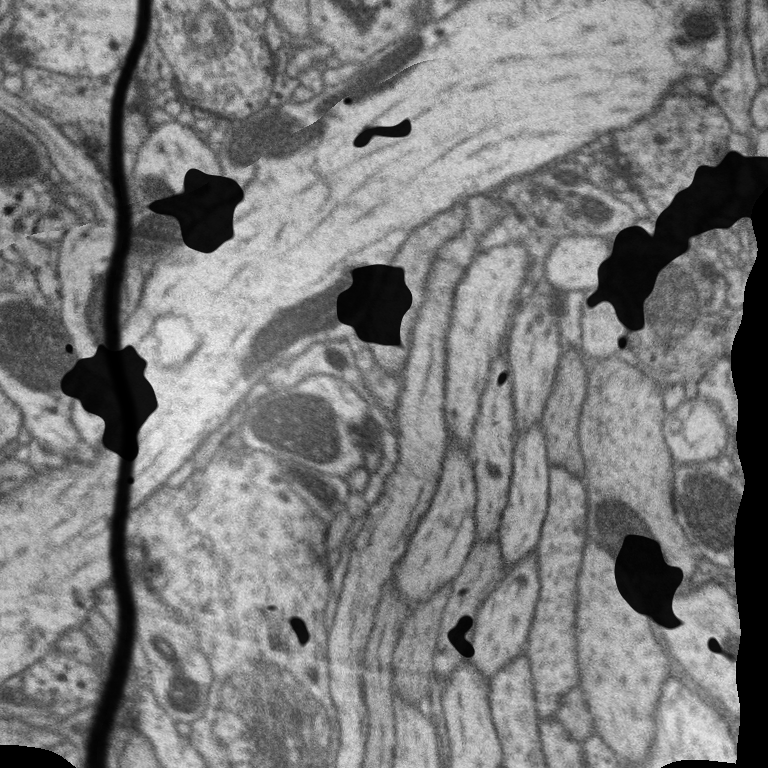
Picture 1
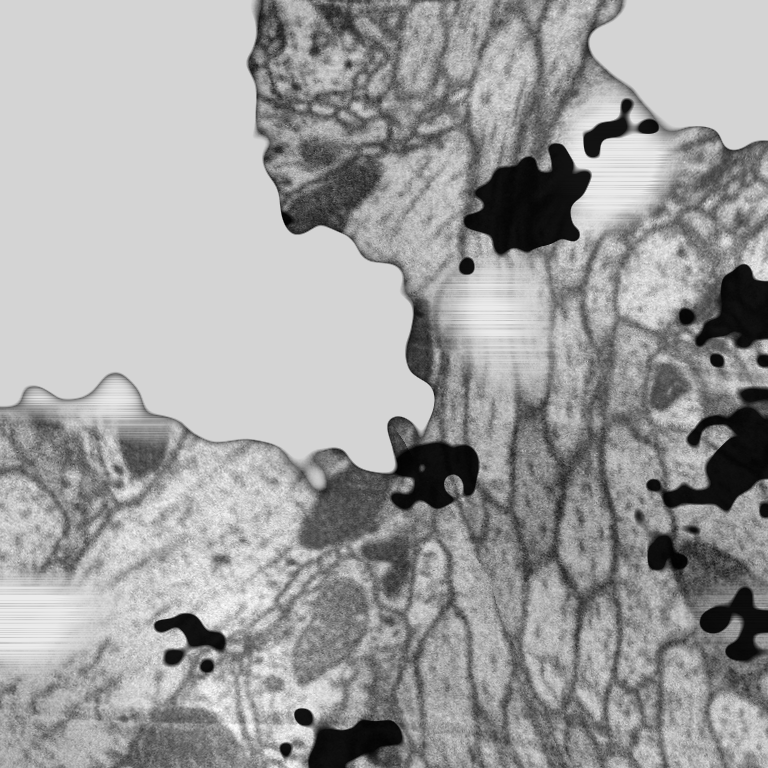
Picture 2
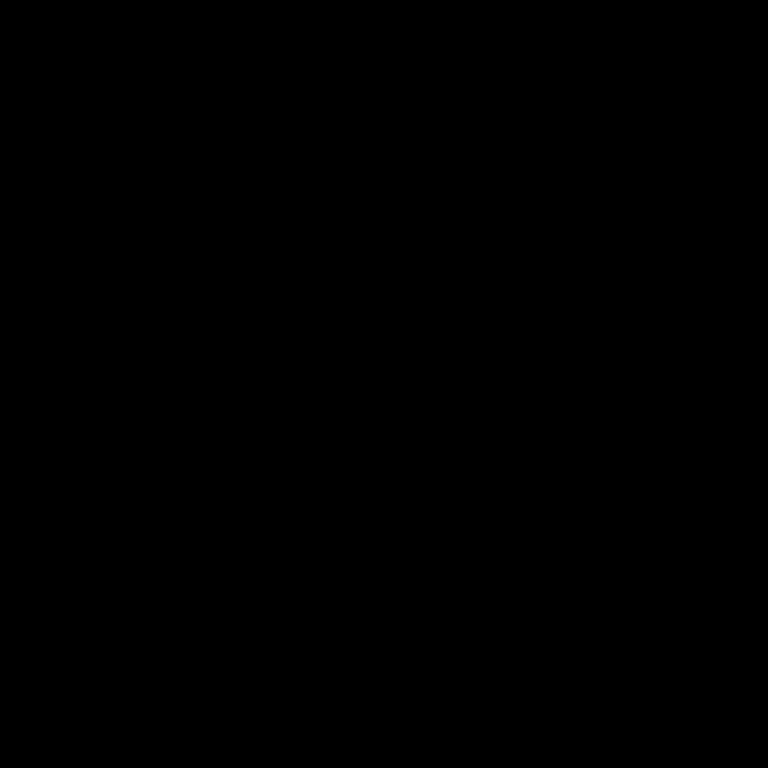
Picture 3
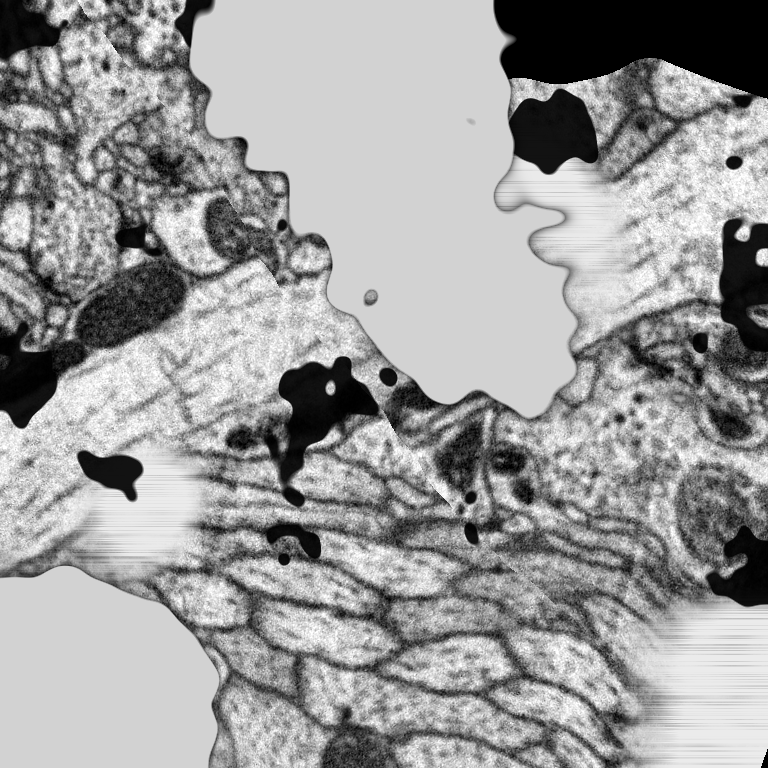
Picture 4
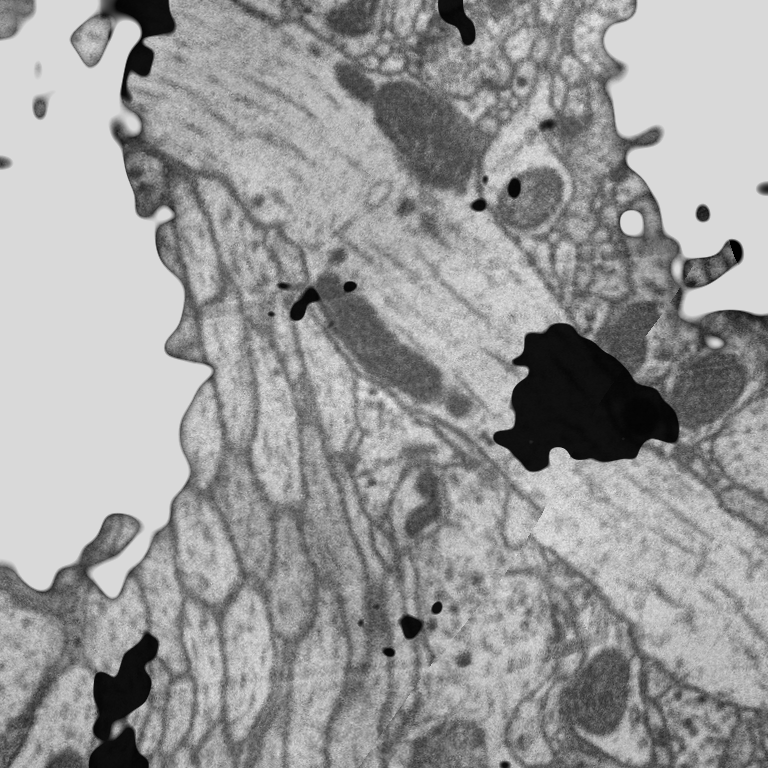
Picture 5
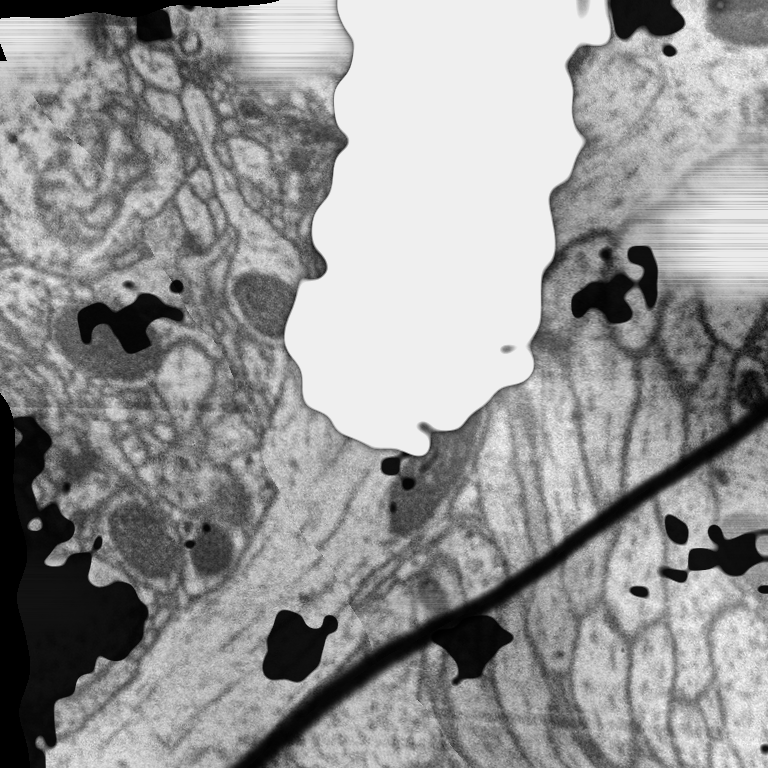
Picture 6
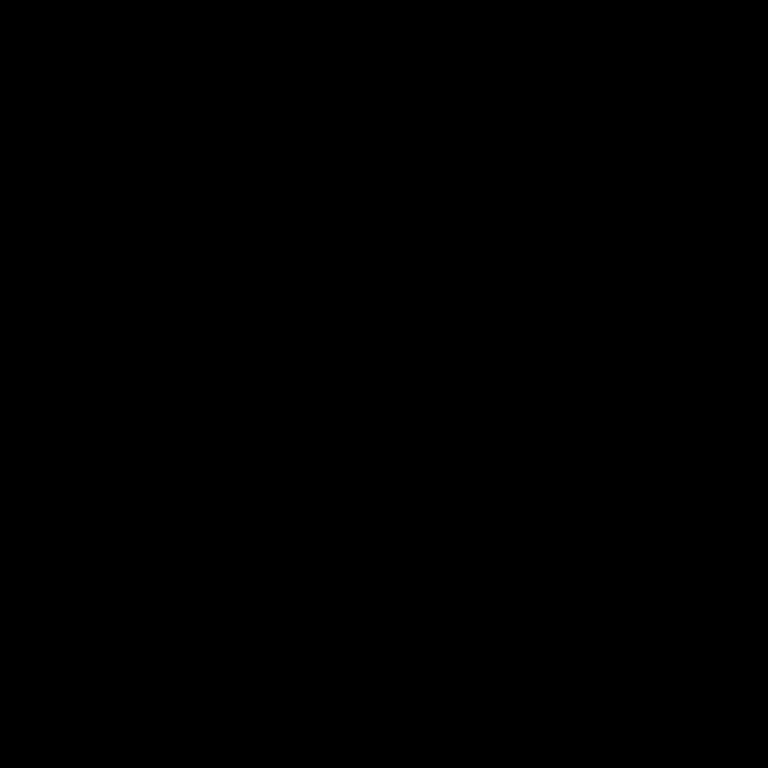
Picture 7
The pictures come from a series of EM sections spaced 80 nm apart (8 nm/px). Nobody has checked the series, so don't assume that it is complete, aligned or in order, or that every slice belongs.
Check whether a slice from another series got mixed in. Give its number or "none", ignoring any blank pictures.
none

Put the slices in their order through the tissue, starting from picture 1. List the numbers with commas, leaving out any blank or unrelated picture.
1, 4, 5, 6, 2

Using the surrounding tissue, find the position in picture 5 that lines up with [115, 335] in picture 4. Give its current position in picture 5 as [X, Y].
[393, 126]

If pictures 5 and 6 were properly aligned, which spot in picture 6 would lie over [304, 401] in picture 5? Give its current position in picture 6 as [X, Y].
[534, 490]

